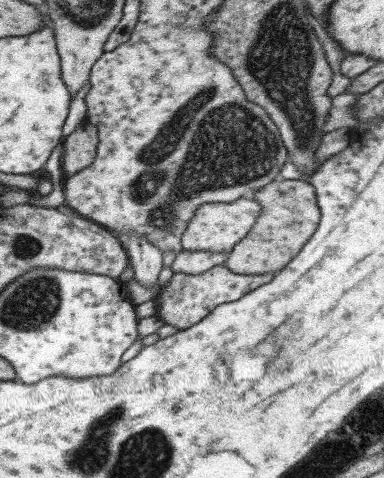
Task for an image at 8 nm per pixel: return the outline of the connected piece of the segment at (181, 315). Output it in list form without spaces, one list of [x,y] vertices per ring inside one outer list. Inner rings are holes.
[[[225,264],[215,266],[203,274],[189,274],[183,272],[174,273],[171,281],[167,283],[161,305],[159,305],[158,316],[165,322],[165,325],[175,326],[179,330],[187,330],[199,324],[213,309],[226,302],[235,302],[247,294],[253,293],[260,286],[269,284],[277,275],[273,274],[237,274]]]

